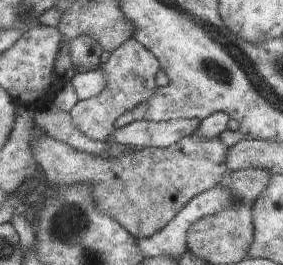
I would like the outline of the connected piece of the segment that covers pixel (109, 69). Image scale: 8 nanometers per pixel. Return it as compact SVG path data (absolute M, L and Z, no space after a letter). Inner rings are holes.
M134 37L127 39L115 52L112 52L107 62L100 63L100 70L107 76L107 86L101 94L78 102L70 111L75 128L85 134L89 140L108 142L115 132L116 120L125 112L135 110L151 96L155 96L157 84L156 75L161 68L159 60L150 50L143 48Z

